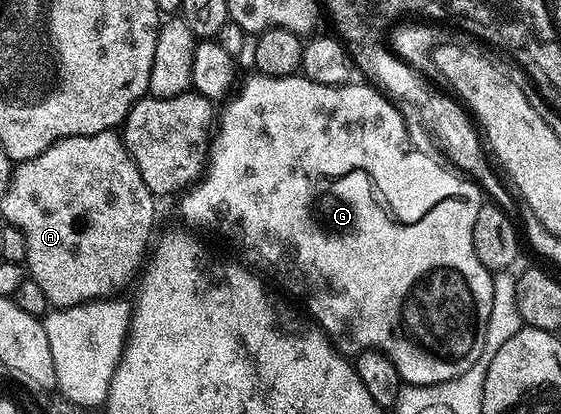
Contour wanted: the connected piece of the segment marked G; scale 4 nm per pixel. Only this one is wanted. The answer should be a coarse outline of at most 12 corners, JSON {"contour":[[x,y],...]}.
{"contour":[[251,74],[183,221],[403,384],[484,353],[483,188]]}

